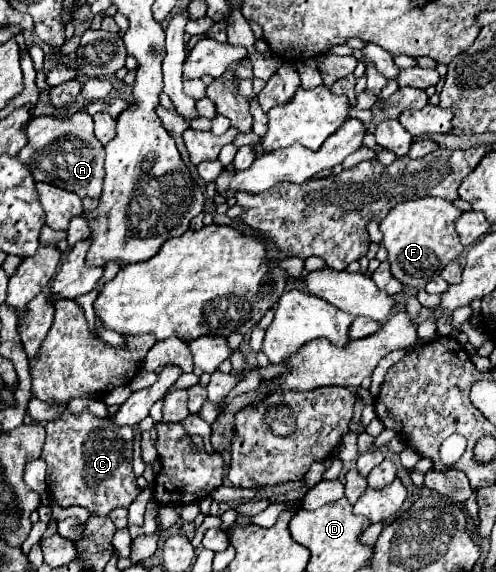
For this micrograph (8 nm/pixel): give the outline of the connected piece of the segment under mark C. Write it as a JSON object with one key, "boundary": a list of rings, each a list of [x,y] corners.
{"boundary":[[[90,413],[60,415],[62,419],[46,423],[46,443],[40,459],[48,465],[46,485],[60,507],[78,505],[92,515],[108,515],[112,509],[130,507],[140,495],[136,475],[132,471],[132,439],[130,427],[118,427],[108,419],[98,419]]]}

